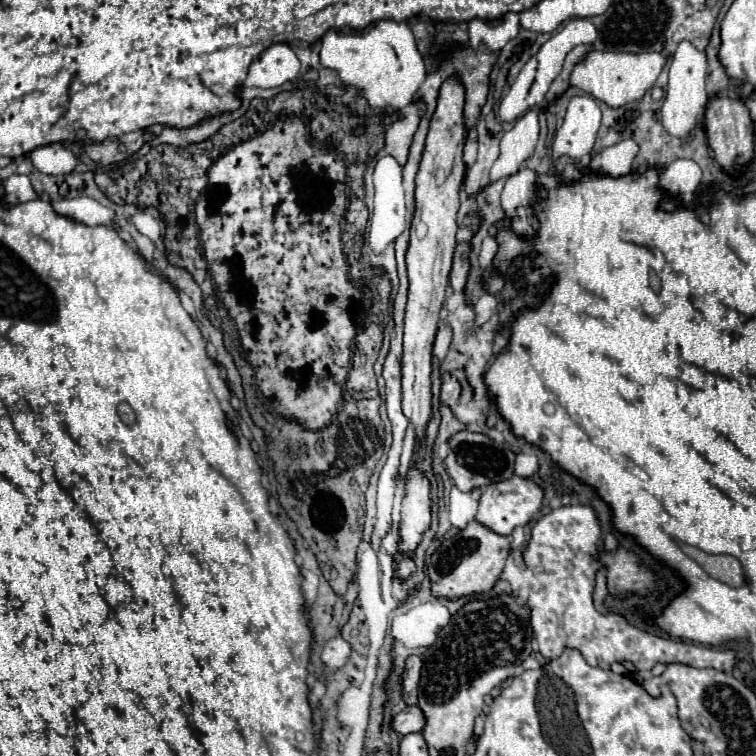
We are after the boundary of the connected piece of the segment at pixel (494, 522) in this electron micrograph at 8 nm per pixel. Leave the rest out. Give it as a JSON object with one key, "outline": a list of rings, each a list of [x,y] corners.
{"outline":[[[512,476],[510,480],[500,482],[500,490],[488,488],[482,492],[476,520],[496,534],[512,534],[516,526],[524,526],[534,518],[534,514],[542,508],[542,498],[544,498],[544,490],[534,480]]]}

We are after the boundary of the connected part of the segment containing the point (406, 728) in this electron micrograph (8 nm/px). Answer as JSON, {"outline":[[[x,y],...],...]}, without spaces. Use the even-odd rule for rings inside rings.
{"outline":[[[406,706],[402,712],[398,712],[394,716],[394,722],[392,722],[392,728],[398,732],[398,734],[412,734],[412,732],[420,732],[426,724],[426,718],[424,718],[424,712],[420,710],[420,706]]]}

